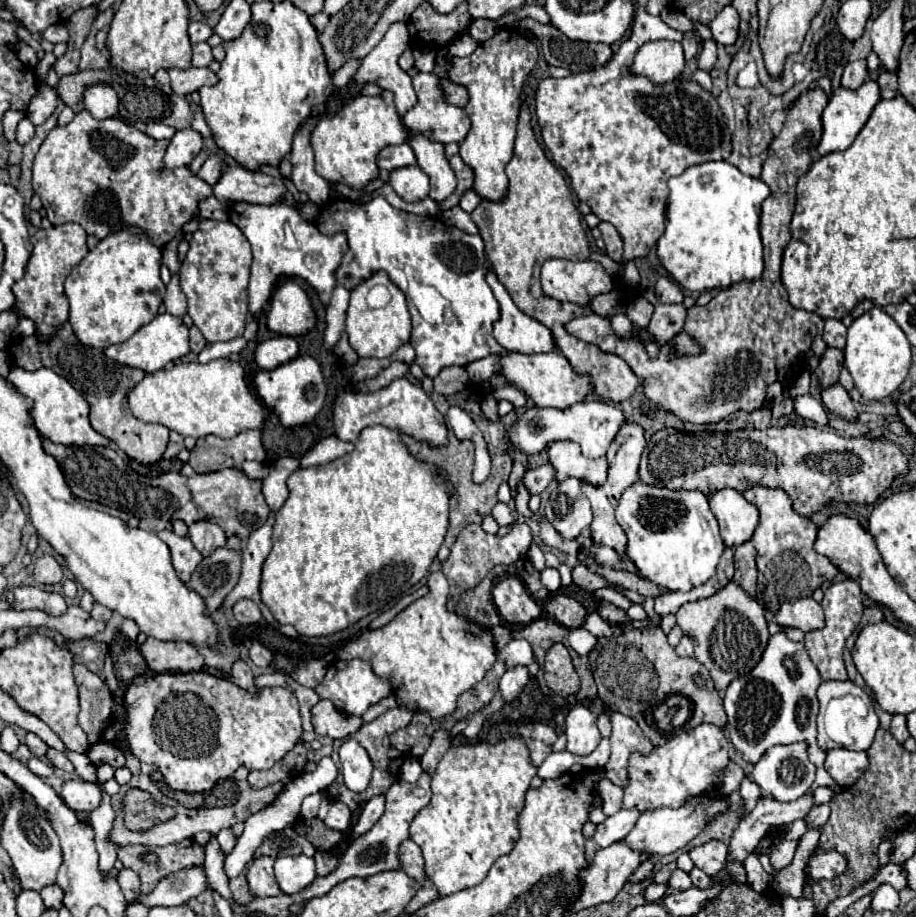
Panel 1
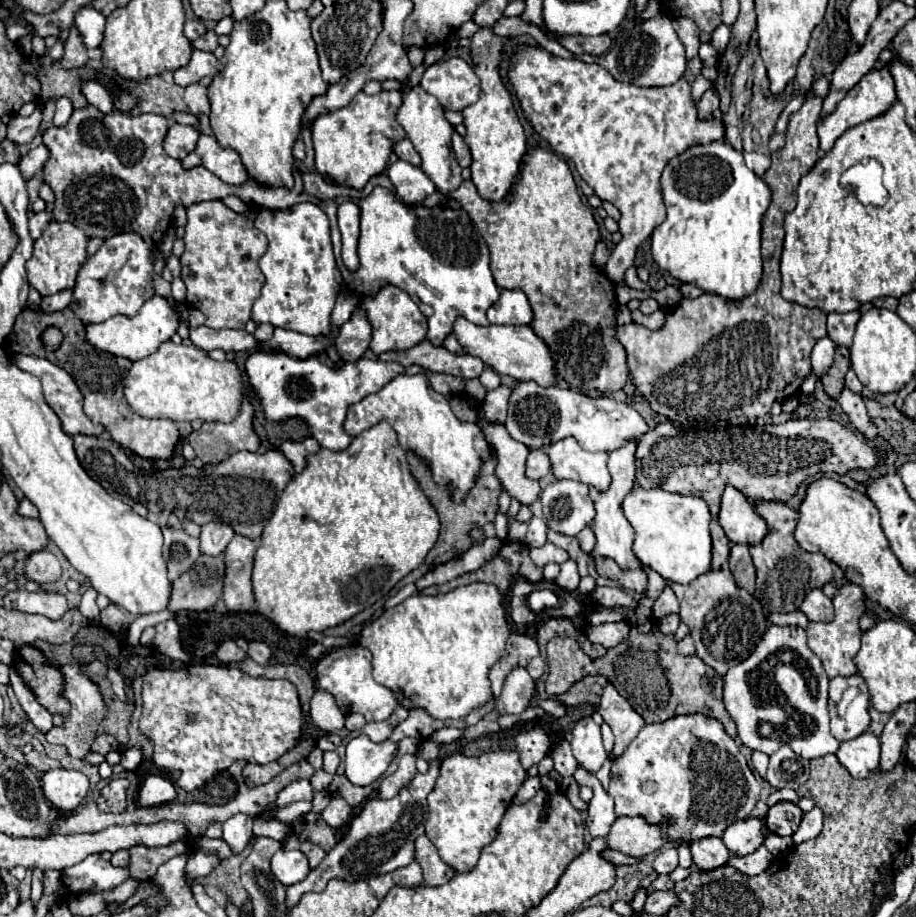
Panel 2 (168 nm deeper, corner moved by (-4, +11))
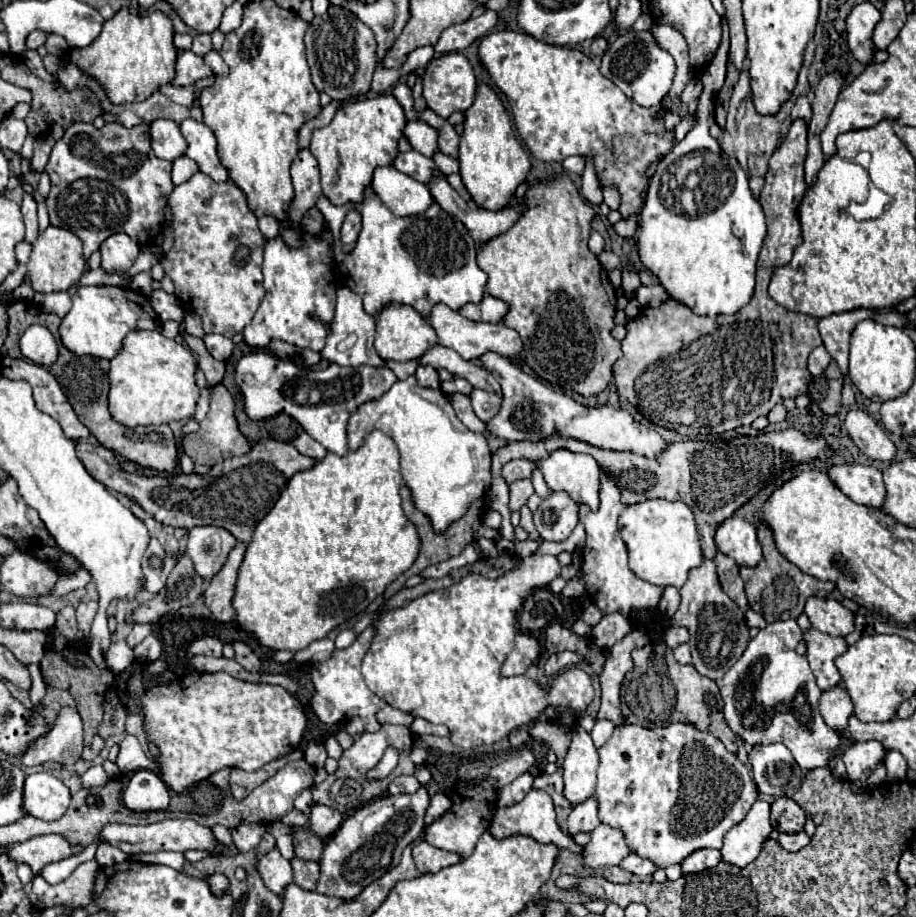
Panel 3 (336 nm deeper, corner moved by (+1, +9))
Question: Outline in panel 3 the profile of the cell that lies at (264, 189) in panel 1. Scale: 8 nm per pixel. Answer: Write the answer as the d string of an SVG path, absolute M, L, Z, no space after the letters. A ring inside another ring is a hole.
M186 118L180 124L180 130L182 130L182 136L188 144L186 156L192 158L202 172L212 176L212 180L226 182L228 172L220 164L220 158L216 154L216 146L214 146L216 138L214 138L212 130L204 122L196 122L194 118Z

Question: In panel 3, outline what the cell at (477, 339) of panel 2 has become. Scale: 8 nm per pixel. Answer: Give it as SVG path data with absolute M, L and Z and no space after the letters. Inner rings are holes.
M436 304L430 310L430 316L424 316L424 320L434 328L434 332L438 334L438 344L456 350L464 360L476 360L480 358L484 352L492 350L498 352L502 356L506 356L508 360L520 360L520 352L522 352L522 340L518 336L518 332L514 332L512 328L506 328L504 324L486 324L486 322L472 322L464 316L460 316L458 312L454 312L452 308L448 308L446 304Z

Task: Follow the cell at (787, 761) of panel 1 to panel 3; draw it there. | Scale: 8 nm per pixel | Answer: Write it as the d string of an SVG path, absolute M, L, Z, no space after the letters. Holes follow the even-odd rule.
M784 744L754 746L748 762L752 766L754 784L762 794L790 798L802 784L804 772L794 764L794 758Z

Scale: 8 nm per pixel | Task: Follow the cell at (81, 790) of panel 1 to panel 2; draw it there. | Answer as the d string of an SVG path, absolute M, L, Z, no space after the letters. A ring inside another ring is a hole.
M49 770L43 776L47 800L61 810L75 810L89 792L89 778L79 770Z

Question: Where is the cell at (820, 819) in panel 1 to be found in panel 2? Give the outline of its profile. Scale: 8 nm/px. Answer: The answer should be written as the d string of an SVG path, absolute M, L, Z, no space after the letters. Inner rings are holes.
M815 806L811 812L803 814L803 820L797 828L797 832L793 834L793 844L801 844L805 840L815 838L823 828L823 810L819 810L819 806Z

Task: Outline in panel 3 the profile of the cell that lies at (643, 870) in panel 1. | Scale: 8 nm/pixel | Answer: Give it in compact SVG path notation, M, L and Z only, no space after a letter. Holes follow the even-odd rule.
M530 790L526 794L526 798L510 808L496 808L494 814L492 814L492 820L490 820L490 826L488 826L488 832L496 838L496 840L504 840L504 838L510 838L510 836L516 836L516 834L524 834L524 836L530 836L534 838L536 842L542 842L542 844L556 844L558 848L568 848L572 852L582 852L582 848L570 838L566 836L558 822L556 822L556 814L554 814L554 804L552 804L552 798L548 792L544 790Z

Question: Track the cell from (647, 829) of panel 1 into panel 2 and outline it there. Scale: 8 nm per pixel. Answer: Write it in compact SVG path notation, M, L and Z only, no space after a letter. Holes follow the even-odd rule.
M617 818L607 836L607 846L611 850L619 850L629 856L643 858L655 850L659 850L665 842L669 842L667 834L671 828L671 820L659 822L659 826L649 824L645 818Z

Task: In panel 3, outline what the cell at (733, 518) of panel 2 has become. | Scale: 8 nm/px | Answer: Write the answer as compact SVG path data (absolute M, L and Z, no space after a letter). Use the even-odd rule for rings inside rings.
M728 518L716 530L716 546L730 556L738 566L754 568L762 560L762 550L756 540L756 526L742 518Z

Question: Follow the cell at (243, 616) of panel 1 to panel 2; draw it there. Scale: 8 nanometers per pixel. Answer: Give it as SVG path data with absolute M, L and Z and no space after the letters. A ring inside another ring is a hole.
M235 534L225 550L225 586L223 602L231 612L247 612L255 606L251 586L251 570L257 544L245 536Z

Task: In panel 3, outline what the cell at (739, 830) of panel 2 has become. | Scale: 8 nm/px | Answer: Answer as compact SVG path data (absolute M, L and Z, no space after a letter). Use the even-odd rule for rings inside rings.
M756 800L748 816L726 832L724 846L720 850L722 860L738 868L748 866L760 854L762 844L770 832L770 804Z

